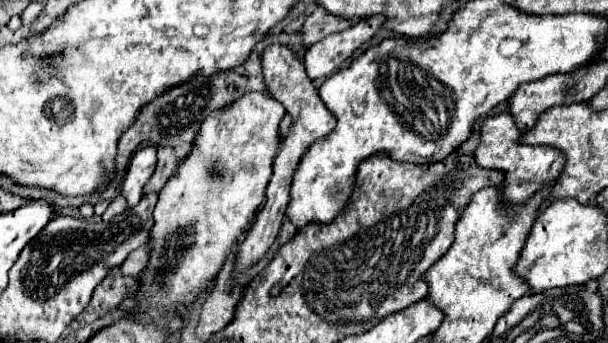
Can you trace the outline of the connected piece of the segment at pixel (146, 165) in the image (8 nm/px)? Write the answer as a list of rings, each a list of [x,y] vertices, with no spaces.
[[[146,145],[134,153],[134,159],[130,161],[130,167],[128,167],[124,183],[122,183],[122,195],[128,199],[130,207],[138,205],[138,201],[142,199],[142,195],[144,195],[142,189],[154,173],[156,161],[158,159],[156,159],[156,147],[154,145]]]

